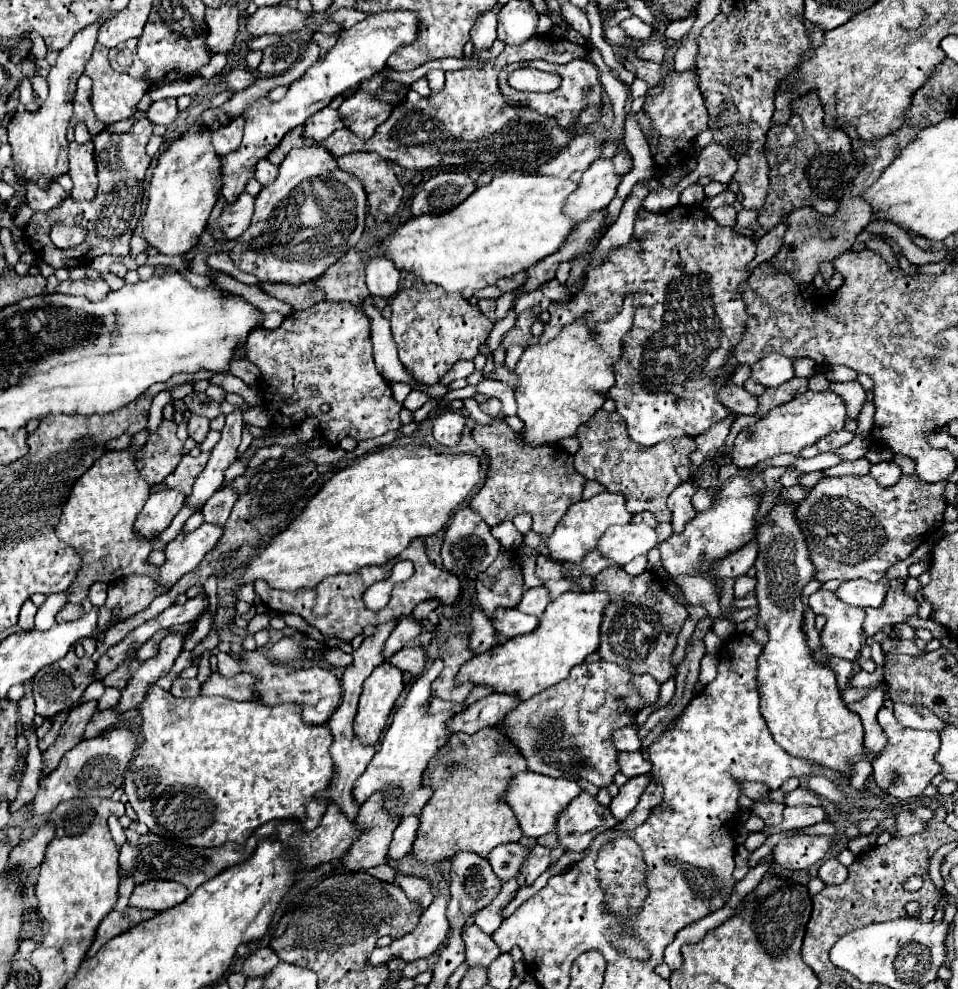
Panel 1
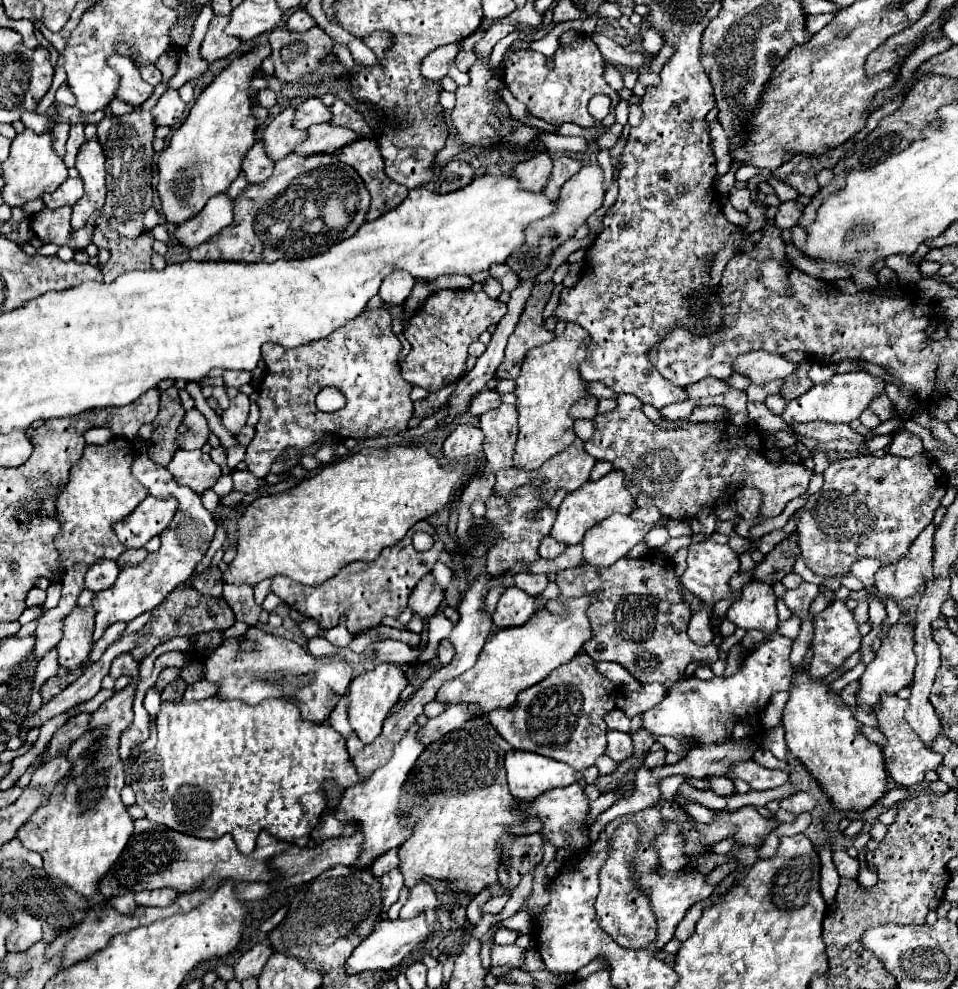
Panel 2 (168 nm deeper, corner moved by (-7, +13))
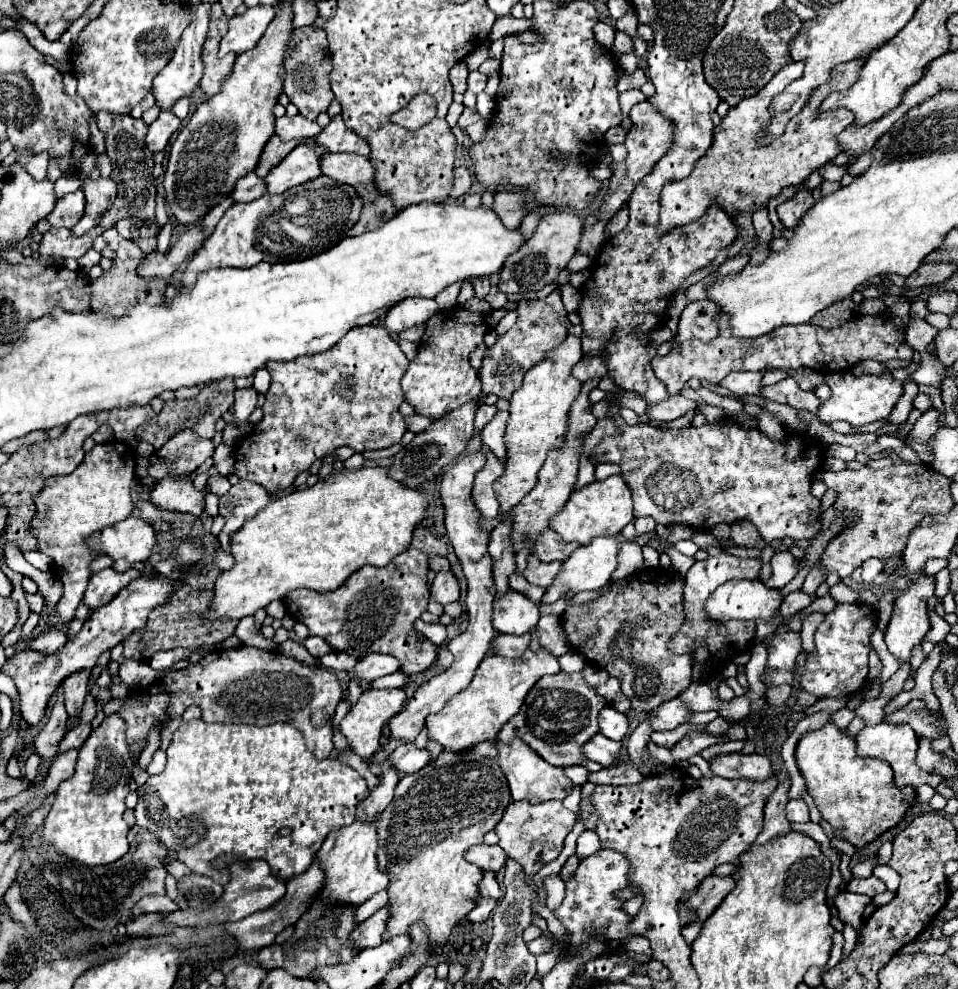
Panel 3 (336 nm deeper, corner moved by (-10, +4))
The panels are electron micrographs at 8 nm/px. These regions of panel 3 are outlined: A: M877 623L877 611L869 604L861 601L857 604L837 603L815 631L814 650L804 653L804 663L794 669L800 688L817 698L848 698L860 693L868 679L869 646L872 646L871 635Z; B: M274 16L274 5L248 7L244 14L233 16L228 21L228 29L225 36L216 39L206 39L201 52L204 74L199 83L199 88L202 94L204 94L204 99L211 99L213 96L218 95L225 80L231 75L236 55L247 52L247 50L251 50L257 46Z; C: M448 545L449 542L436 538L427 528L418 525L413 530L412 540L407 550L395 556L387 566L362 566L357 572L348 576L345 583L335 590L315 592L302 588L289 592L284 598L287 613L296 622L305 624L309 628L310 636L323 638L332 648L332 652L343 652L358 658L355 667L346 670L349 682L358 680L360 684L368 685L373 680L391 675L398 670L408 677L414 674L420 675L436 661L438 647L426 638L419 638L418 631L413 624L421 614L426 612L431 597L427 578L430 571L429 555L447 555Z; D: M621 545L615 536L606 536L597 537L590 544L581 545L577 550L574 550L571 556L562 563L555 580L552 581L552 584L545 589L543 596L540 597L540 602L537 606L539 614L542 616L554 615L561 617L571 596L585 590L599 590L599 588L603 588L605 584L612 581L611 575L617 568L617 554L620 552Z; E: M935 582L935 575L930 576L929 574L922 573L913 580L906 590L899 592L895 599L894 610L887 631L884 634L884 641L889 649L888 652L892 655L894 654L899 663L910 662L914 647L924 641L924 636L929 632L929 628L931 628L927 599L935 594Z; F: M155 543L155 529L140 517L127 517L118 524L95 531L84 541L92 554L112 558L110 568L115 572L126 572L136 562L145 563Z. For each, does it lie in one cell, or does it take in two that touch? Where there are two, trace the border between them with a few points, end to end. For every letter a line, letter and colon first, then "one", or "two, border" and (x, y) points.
A: one
B: two, border (219, 38), (217, 54), (221, 56), (232, 52), (235, 55)
C: two, border (358, 659), (370, 653), (386, 653), (398, 661), (399, 669)
D: two, border (567, 600), (559, 597), (552, 603), (539, 603)
E: one
F: one

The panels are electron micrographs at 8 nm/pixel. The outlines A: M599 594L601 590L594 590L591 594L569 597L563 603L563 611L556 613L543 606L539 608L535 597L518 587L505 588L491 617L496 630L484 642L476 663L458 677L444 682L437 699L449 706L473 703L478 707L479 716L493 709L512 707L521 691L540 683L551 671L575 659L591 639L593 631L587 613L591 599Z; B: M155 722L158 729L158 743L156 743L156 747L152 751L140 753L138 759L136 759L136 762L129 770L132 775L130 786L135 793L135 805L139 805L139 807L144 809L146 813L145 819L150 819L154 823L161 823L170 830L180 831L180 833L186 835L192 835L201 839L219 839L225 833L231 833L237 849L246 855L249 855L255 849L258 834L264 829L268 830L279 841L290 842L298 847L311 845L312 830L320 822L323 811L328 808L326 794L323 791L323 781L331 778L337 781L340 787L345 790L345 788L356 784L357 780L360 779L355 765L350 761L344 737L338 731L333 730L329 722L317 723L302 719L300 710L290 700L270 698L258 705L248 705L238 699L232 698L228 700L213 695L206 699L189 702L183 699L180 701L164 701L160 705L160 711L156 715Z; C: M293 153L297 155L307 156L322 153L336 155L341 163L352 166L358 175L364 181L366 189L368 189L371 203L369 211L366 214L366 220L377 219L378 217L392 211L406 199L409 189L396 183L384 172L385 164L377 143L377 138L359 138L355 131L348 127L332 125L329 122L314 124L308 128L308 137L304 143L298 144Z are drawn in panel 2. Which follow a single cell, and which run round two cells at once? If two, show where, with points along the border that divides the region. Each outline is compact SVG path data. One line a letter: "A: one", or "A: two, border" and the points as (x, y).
A: two, border (538, 607), (530, 620), (524, 624), (496, 629)
B: one
C: two, border (359, 139), (344, 144), (332, 153)

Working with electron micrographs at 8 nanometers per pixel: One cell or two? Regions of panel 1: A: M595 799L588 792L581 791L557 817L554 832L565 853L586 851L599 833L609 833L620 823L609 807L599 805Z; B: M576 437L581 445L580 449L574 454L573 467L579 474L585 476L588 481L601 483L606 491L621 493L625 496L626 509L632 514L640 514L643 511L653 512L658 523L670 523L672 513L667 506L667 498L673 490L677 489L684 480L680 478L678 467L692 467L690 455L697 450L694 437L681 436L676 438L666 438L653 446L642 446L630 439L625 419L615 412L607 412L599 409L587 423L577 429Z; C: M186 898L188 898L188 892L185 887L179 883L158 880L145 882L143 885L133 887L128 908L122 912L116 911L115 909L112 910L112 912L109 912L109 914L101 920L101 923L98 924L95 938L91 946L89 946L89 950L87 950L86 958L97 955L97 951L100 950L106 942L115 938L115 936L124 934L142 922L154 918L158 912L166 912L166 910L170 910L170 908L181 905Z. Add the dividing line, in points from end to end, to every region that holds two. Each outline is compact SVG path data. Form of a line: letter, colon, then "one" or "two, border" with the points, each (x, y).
A: one
B: one
C: two, border (128, 907), (151, 909), (155, 913)

